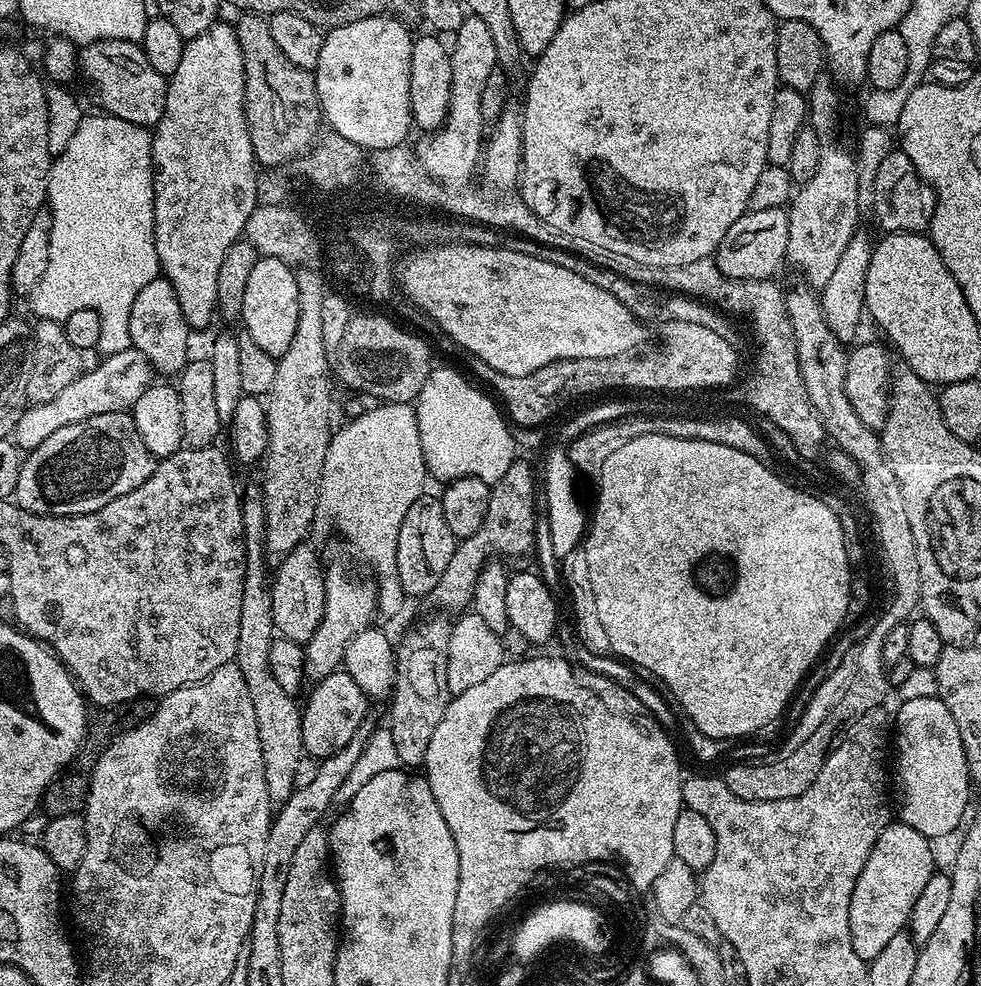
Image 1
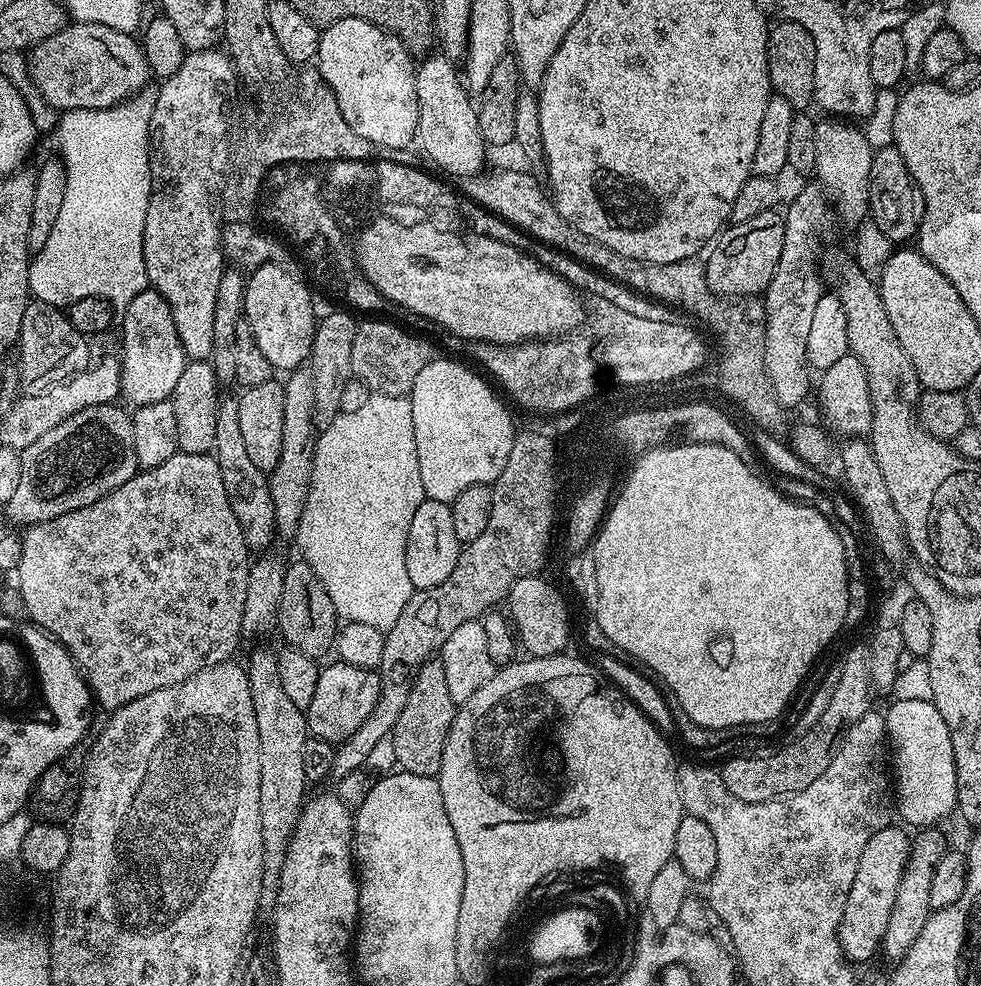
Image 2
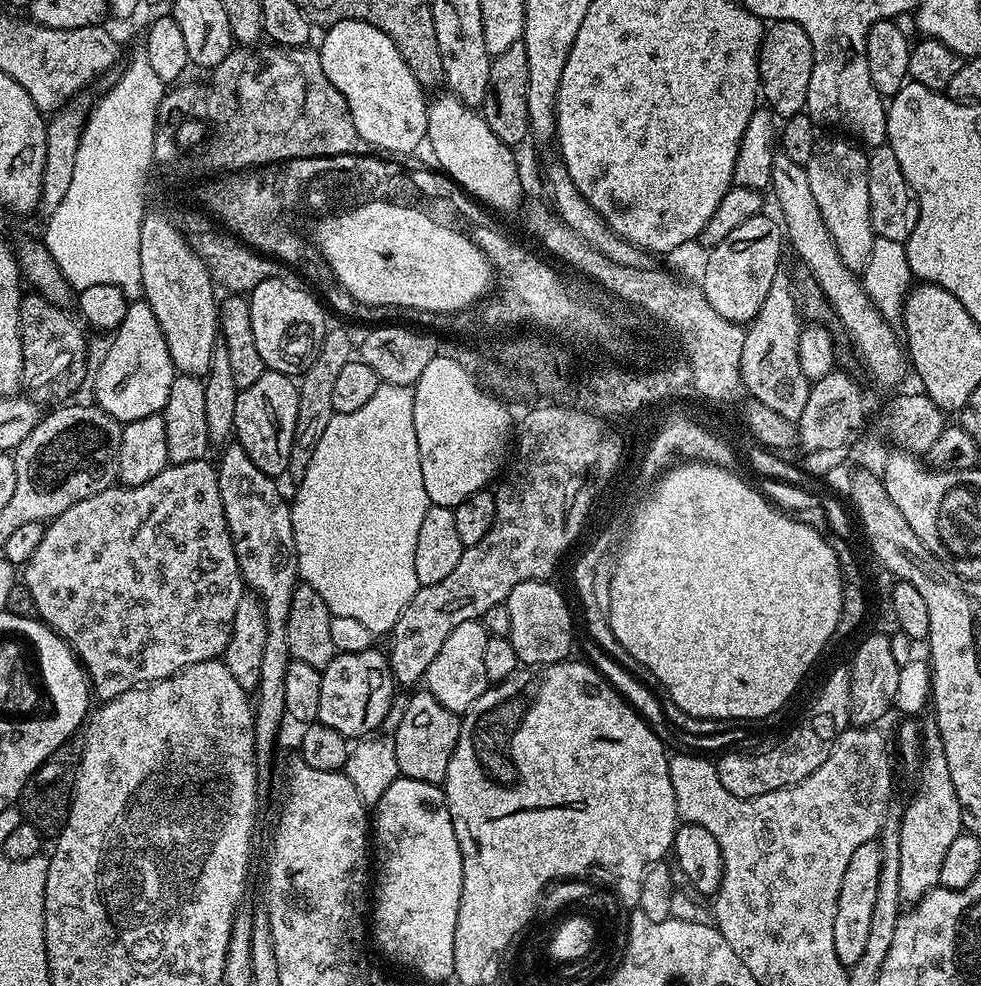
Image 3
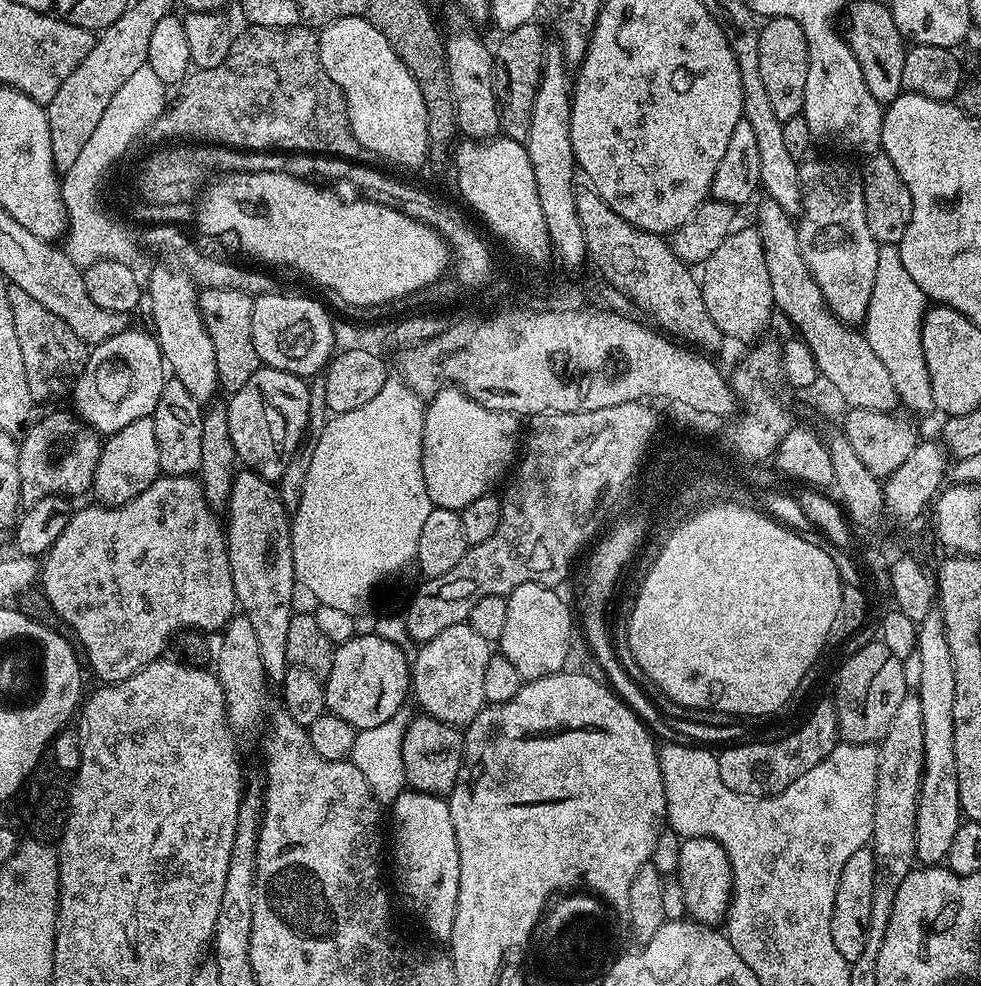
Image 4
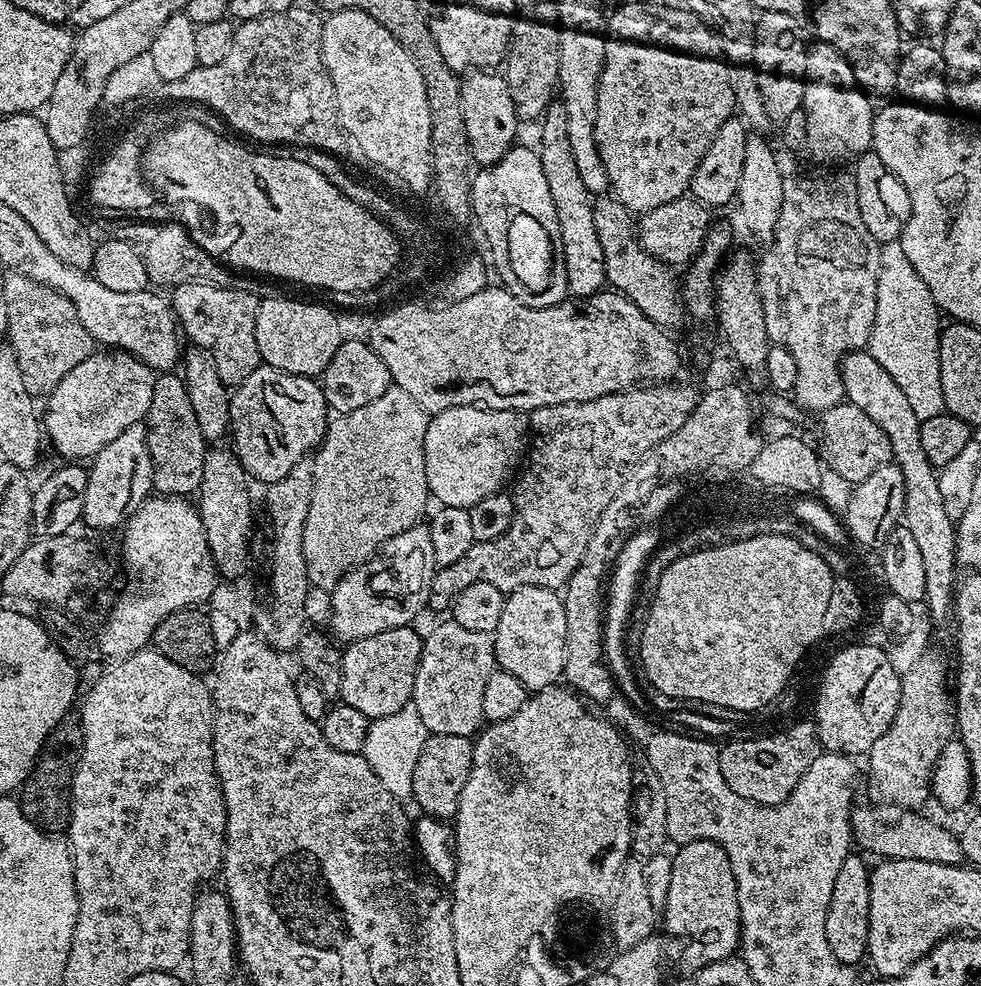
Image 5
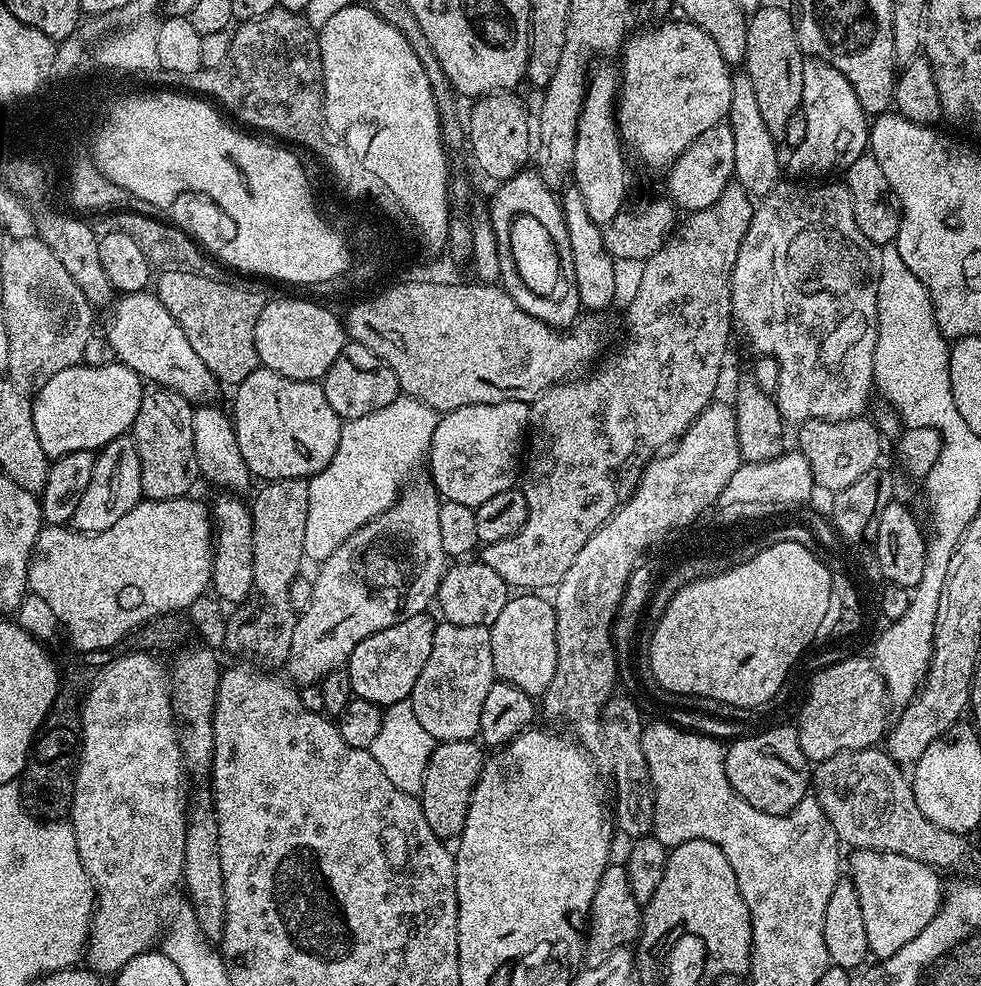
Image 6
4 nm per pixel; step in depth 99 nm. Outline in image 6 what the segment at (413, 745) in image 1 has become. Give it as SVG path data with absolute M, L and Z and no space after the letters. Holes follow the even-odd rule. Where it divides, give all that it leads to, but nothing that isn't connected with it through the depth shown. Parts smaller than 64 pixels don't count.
M445 740L437 743L430 754L418 799L422 814L426 814L426 822L430 822L430 830L445 842L451 841L451 836L452 839L459 837L464 828L472 791L486 759L479 747L481 745L476 740Z

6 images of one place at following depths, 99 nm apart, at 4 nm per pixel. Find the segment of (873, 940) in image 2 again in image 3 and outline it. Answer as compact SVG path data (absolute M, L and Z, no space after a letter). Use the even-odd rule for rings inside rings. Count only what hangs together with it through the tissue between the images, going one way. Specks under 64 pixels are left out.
M876 840L862 842L858 850L850 858L850 866L846 866L846 875L842 878L842 890L838 890L838 914L834 914L834 954L838 954L838 962L850 969L862 954L866 947L866 941L870 934L870 918L874 915L874 902L878 899L878 874L882 874L882 850Z

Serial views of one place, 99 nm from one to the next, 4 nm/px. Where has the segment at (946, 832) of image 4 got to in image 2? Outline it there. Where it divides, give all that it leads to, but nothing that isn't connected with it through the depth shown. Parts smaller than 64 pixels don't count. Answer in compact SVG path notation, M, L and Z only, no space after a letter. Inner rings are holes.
M935 827L926 828L915 833L912 849L908 855L908 865L902 874L902 882L898 886L898 894L894 898L894 910L890 910L890 922L886 922L886 934L882 952L898 962L914 946L914 938L922 934L922 926L926 926L934 909L930 906L930 882L934 879L934 866L938 866L938 858L946 851L944 836Z

